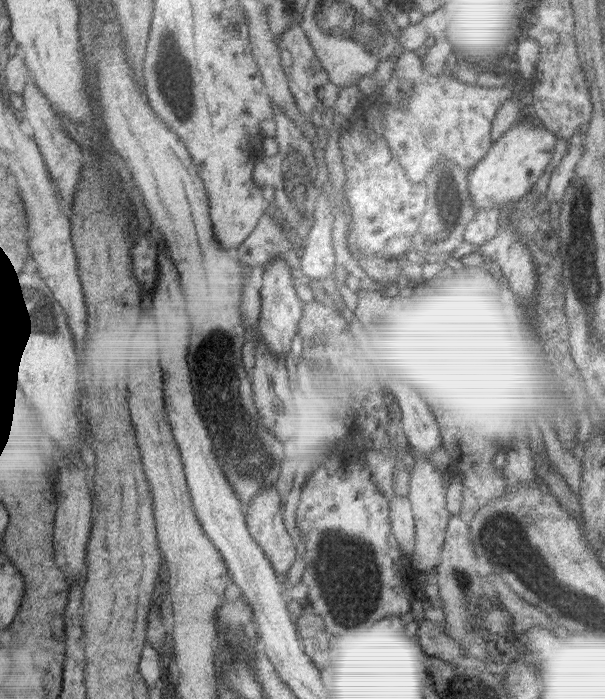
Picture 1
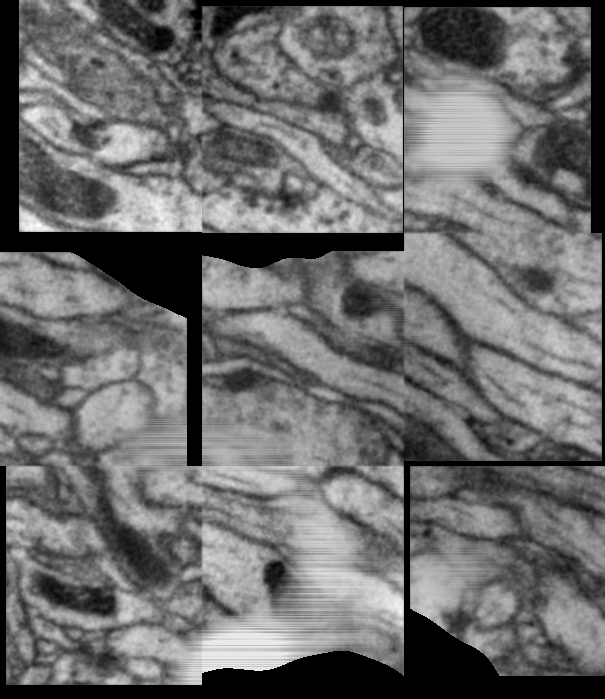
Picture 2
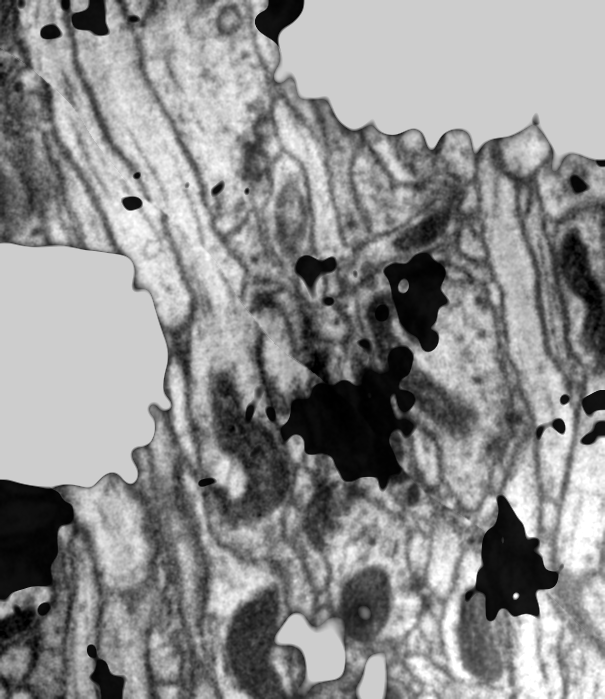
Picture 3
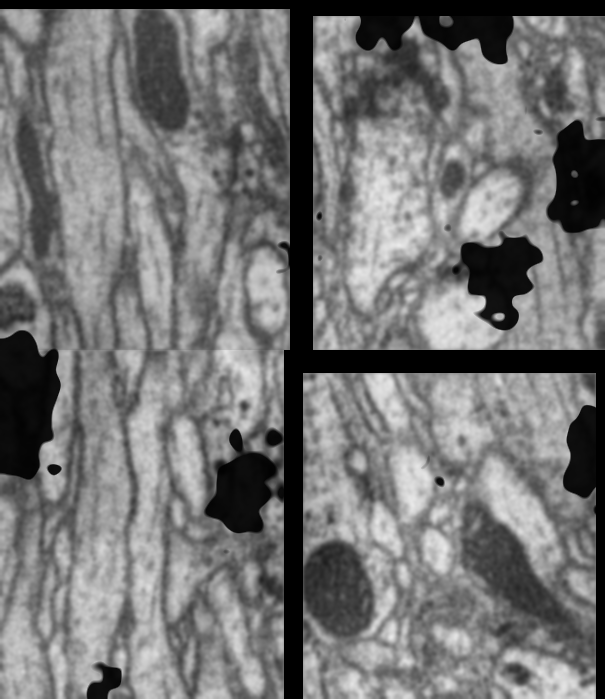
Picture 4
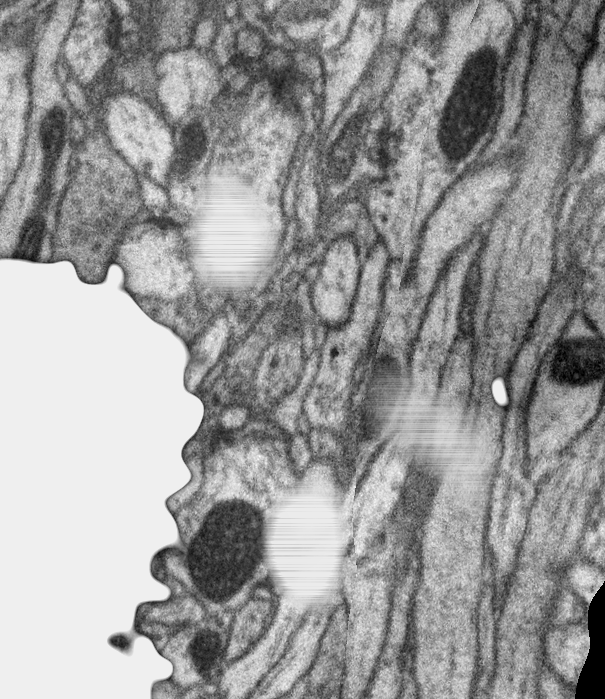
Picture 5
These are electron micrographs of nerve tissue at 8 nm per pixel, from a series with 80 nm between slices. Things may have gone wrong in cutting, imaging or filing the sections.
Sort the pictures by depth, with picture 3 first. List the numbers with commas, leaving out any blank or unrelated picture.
3, 2, 1, 5, 4

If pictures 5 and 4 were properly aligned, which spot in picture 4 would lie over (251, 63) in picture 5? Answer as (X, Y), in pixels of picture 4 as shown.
(408, 103)

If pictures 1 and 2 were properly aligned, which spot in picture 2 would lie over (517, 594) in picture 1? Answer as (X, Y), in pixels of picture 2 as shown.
(102, 549)

